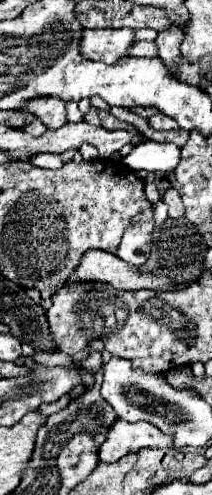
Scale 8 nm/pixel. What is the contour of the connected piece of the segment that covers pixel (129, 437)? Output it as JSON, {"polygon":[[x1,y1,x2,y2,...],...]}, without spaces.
{"polygon":[[115,421,111,425,111,433,107,435,107,441,99,449,99,459,105,463,115,463,121,457,129,453,137,453,139,449,163,449,171,447,171,439,163,435,155,425,151,423,129,423,129,421]]}

